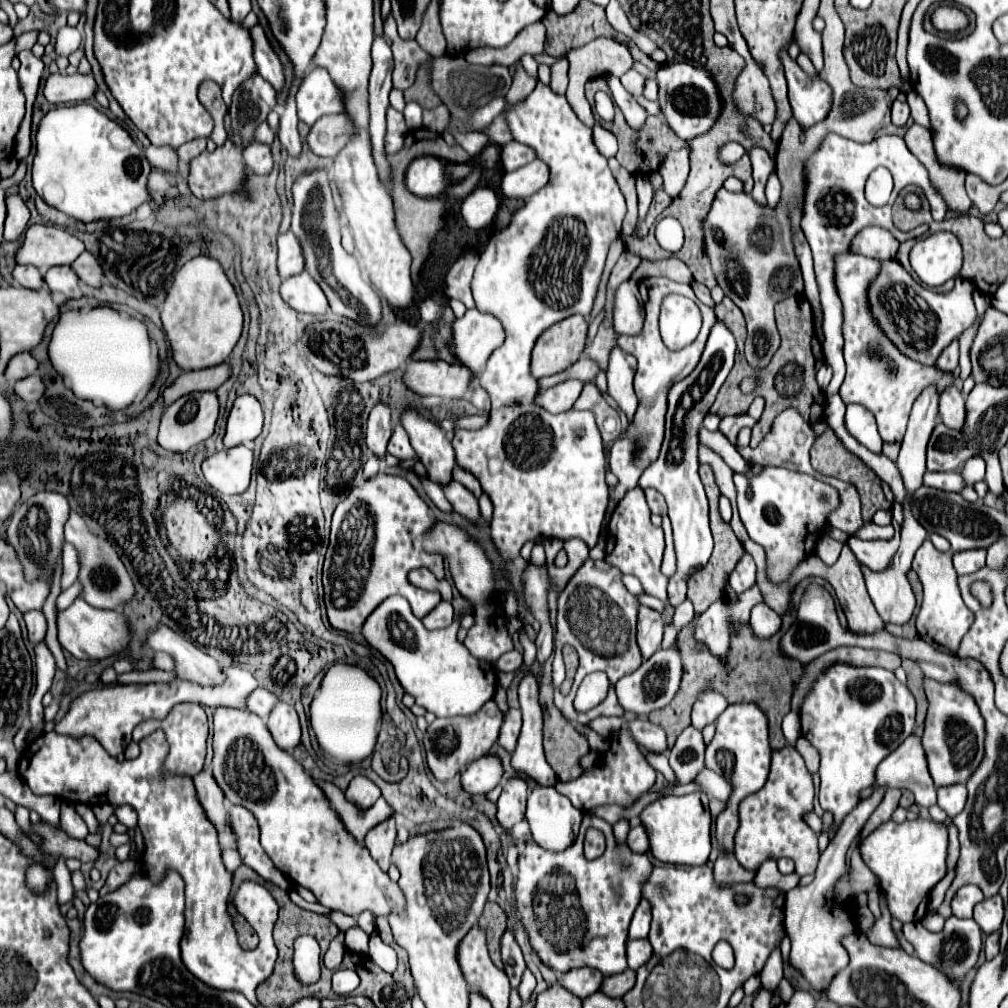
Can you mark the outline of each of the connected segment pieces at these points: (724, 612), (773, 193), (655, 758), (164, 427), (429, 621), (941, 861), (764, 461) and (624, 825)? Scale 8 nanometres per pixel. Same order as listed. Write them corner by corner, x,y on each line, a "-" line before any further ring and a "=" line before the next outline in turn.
754,585
746,593
738,595
738,603
734,607
728,607
724,599
718,599
704,611
696,621
696,641
710,647
712,655
718,659
726,659
728,647
730,647
730,629
736,623
746,623
750,619
750,609
762,601
762,595
758,587
=
772,173
772,175
768,177
766,184
767,204
770,207
774,207
774,205
778,205
778,197
780,197
780,181
778,181
778,177
776,177
776,173
=
642,749
642,753
646,755
646,759
648,759
648,763
656,769
656,771
660,771
664,777
666,777
666,781
668,783
676,783
676,777
674,777
674,771
670,769
670,765
668,765
668,757
666,755
656,755
656,753
648,753
646,749
=
204,391
204,393
190,393
188,397
184,395
178,401
174,401
162,413
158,443
160,443
160,447
164,447
168,451
186,453
190,447
196,447
198,443
206,441
214,433
216,419
218,419
218,399
216,399
216,393
=
440,601
424,619
424,627
426,629
444,629
454,621
454,607
448,601
=
922,817
916,821
904,821
902,825
888,821
862,841
860,853
864,863
880,881
890,915
902,923
920,921
922,915
926,915
926,899
930,889
946,875
948,829
944,823
=
786,409
780,413
780,417
776,417
774,425
772,425
772,431
766,435
766,439
760,441
760,445
756,449
751,449
750,446
740,448
735,447
737,451
746,459
751,460
754,463
760,463
760,465
772,465
772,467
784,467
784,469
790,469
790,471
796,471
796,473
808,473
812,477
818,477
818,479
824,479
820,473
816,473
810,465
810,447
814,443
816,435
814,431
810,429
810,425
802,419
802,415
796,411
796,409
=
621,819
613,825
613,832
619,844
623,844
626,841
626,835
628,835
629,830
630,825
626,819

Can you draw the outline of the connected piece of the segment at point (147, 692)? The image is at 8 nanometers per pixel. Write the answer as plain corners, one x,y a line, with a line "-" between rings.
226,667
226,675
228,675
228,679
222,687
200,687
196,683
182,681
182,679
174,679
172,683
150,683
150,685
130,683
130,685
98,687
98,689
88,691
72,701
66,717
60,723
56,723
56,731
60,735
70,735
70,737
92,735
104,745
104,749
110,755
118,757
124,753
126,745
132,741
132,731
140,721
162,719
178,703
192,701
192,703
200,703
206,707
226,705
226,707
242,709
248,693
258,687
258,681
248,671
242,671
238,667

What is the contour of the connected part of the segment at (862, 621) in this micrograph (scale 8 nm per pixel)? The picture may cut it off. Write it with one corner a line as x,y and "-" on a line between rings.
842,553
840,559
838,559
838,563
834,563
832,567
824,565
818,555
812,555
812,557
808,557
806,563
802,561
802,565
798,565
798,569
792,573
790,579
798,581
798,579
810,577
810,575
820,575
820,577
824,577
832,585
832,589
836,591
836,597
838,597
838,601
840,601
840,605
842,605
842,609
846,613
848,627
852,631
856,631
856,633
872,633
872,631
884,629
884,621
876,613
876,609
874,609
874,605
872,605
872,601
868,597
868,591
866,591
866,585
864,585
864,577
862,577
862,571
860,571
854,555

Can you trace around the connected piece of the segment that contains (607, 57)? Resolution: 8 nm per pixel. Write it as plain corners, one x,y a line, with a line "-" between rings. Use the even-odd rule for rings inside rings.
600,37
600,39
594,39
574,51
568,51
566,53
566,59
570,63
570,85
568,85
568,91
566,91
566,99
570,103
570,107
574,109
574,113
578,115
578,119
582,123
588,123
588,109
590,105
586,103
584,99
584,83
594,79
594,77
602,77
606,73
614,73
616,77
624,75
628,69
632,69
632,55
628,51
626,45
614,41
614,39
606,39
606,37

